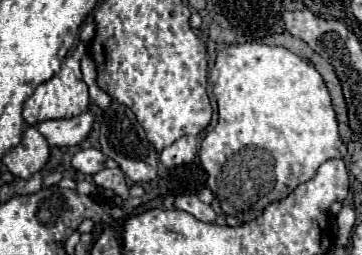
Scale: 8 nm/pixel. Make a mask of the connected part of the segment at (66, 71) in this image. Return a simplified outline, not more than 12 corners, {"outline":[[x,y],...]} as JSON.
{"outline":[[81,41],[61,71],[25,101],[25,125],[69,119],[89,107]]}

